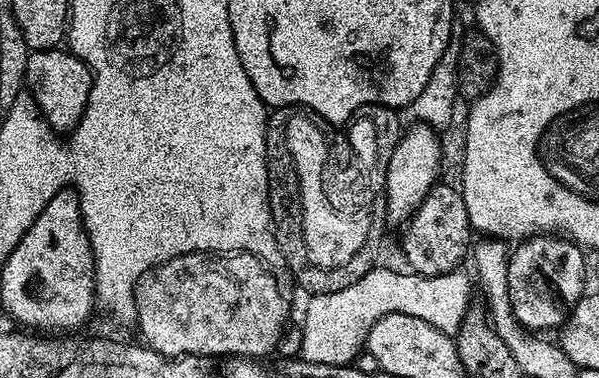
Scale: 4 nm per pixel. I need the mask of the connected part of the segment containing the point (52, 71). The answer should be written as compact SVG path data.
M55 48L33 52L28 55L25 83L37 111L50 128L55 131L75 129L88 104L92 89L92 72L84 60L80 60L71 51Z

